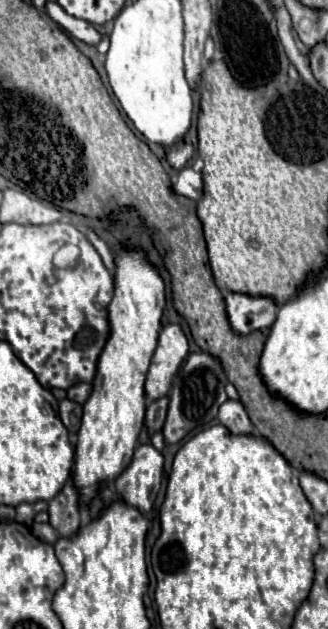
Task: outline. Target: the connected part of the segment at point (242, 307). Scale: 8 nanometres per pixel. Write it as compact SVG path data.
M226 294L226 314L236 334L250 334L254 330L270 328L278 308L270 298L250 298L246 294Z

